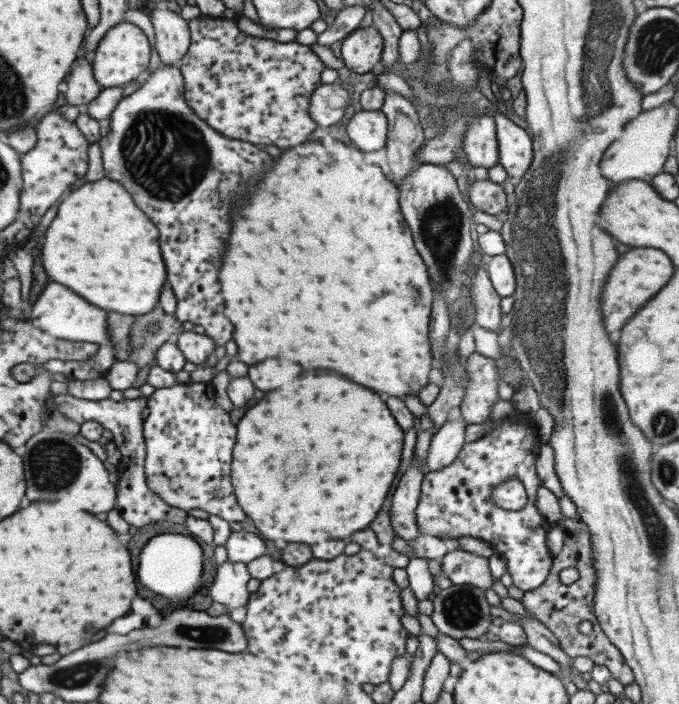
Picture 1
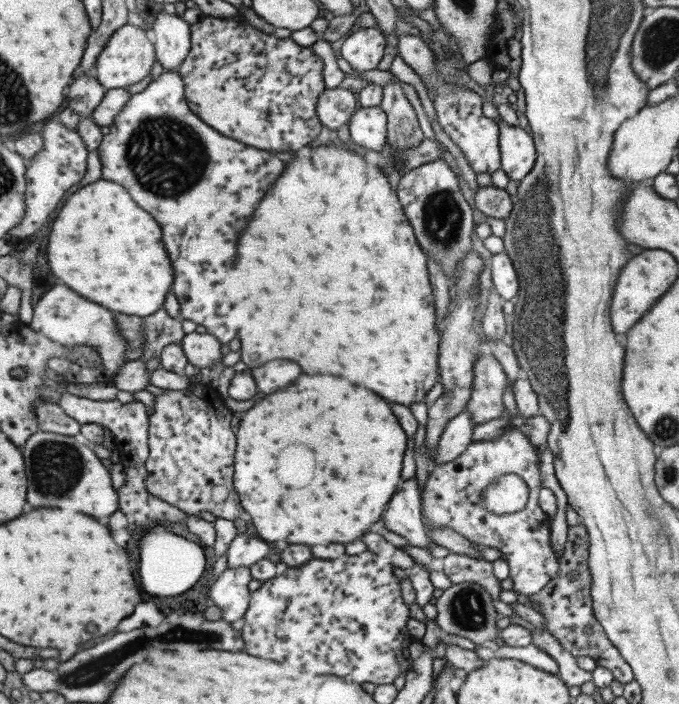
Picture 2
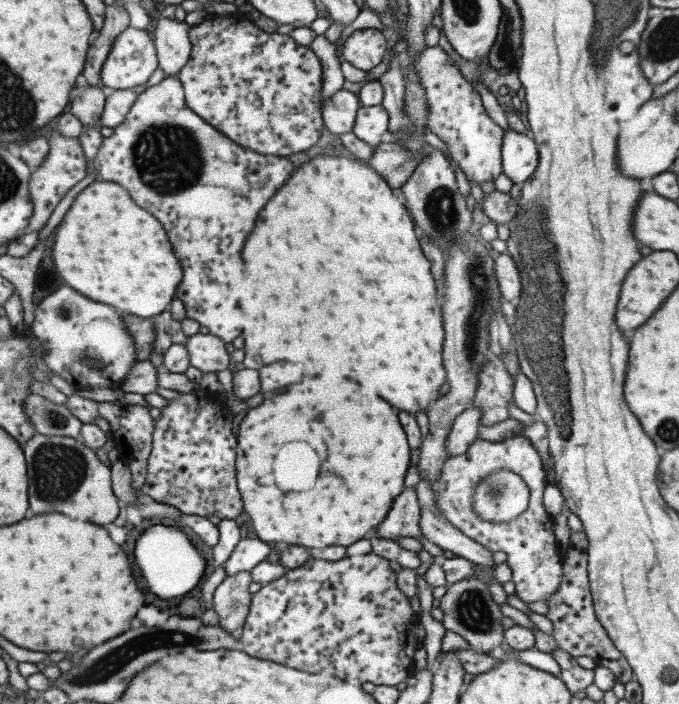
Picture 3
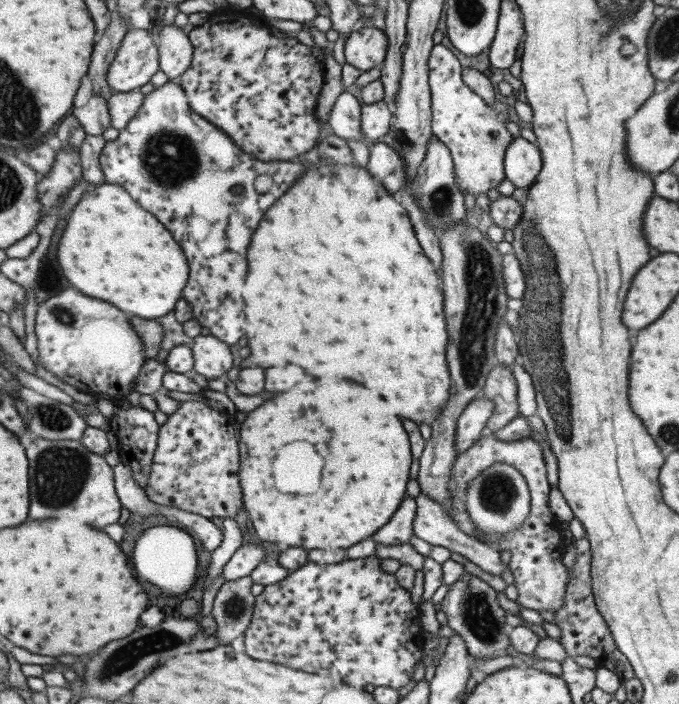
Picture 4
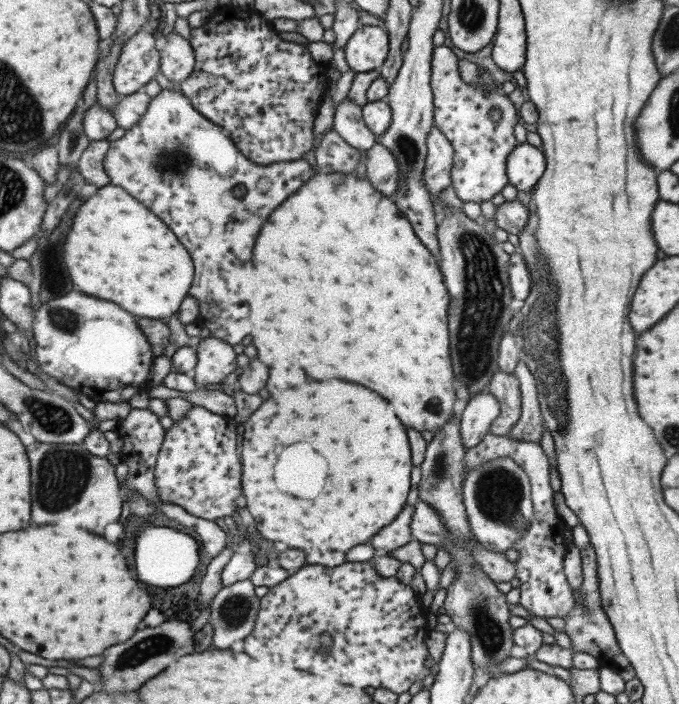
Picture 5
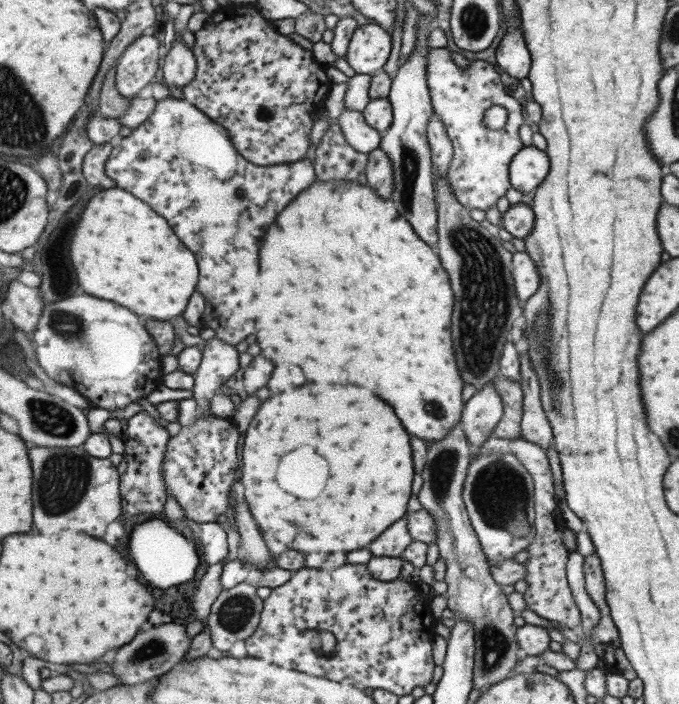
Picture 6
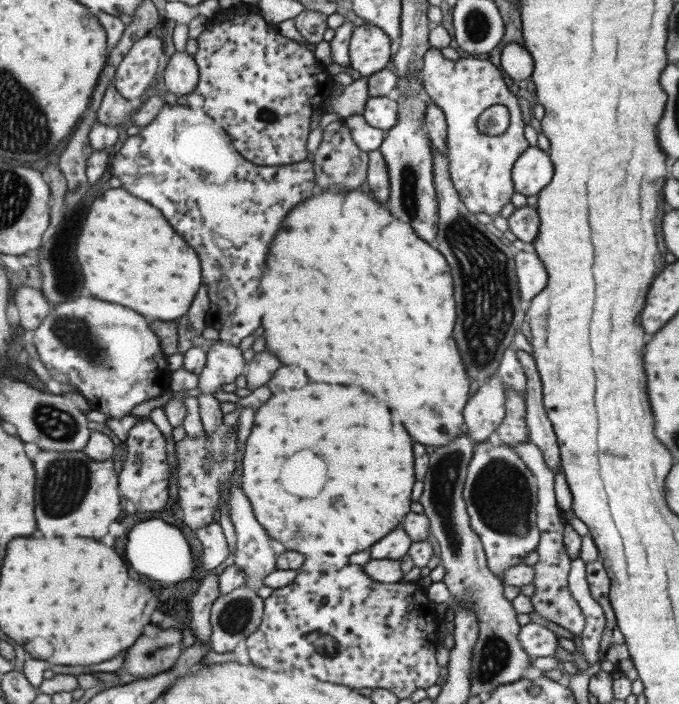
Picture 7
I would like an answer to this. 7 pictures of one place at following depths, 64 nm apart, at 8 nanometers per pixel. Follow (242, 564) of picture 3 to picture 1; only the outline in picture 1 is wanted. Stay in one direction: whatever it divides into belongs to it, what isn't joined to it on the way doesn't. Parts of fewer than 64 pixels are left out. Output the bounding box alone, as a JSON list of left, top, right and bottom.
[223,531,266,564]

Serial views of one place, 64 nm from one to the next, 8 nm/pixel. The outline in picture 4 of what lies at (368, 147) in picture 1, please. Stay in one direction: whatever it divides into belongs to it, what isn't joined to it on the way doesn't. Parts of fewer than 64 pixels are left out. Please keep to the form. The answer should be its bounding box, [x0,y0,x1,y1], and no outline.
[360,100,393,143]

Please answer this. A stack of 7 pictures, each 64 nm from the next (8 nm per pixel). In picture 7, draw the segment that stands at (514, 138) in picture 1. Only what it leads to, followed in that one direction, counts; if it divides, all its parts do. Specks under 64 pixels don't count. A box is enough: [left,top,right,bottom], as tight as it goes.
[511,146,553,196]

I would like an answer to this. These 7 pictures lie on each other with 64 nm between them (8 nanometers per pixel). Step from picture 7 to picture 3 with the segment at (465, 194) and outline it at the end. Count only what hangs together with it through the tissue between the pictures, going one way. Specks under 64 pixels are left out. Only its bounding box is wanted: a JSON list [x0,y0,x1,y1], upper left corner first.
[413,45,504,187]

